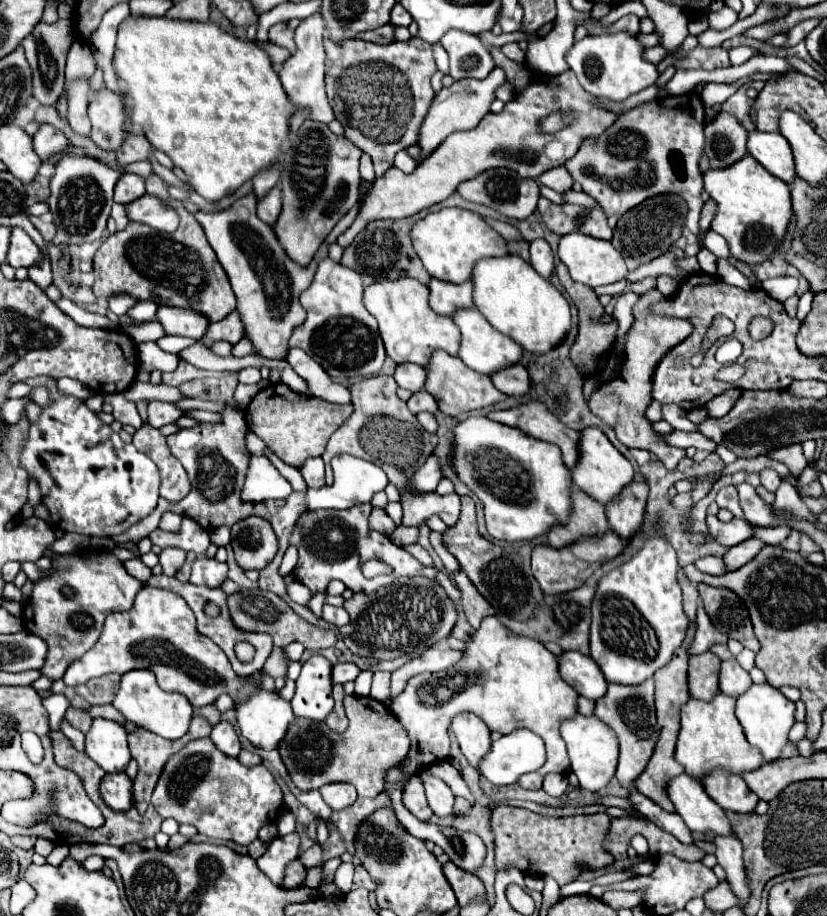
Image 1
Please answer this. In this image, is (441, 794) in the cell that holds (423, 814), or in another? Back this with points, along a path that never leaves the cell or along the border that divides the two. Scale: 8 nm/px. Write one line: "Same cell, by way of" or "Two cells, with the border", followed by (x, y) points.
Two cells, with the border (416, 775), (418, 776), (418, 778), (420, 778), (420, 780), (422, 780), (428, 804), (430, 805), (430, 808), (432, 808), (433, 813), (435, 815)

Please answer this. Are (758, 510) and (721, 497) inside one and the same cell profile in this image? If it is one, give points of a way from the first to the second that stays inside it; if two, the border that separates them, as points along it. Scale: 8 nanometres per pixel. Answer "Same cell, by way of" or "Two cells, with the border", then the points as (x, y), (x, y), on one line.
Two cells, with the border (735, 486), (738, 493), (740, 508), (742, 508), (743, 510), (743, 517)

